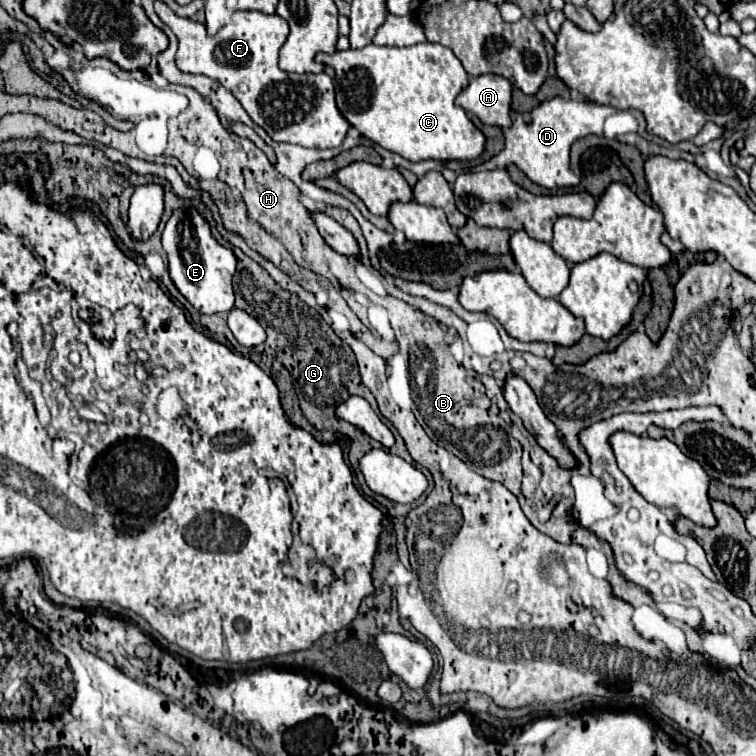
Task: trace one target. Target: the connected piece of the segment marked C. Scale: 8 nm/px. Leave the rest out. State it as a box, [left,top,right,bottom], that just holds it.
[317,44,485,162]

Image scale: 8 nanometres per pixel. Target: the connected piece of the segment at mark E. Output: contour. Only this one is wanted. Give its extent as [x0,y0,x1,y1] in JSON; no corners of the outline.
[163,208,237,314]

